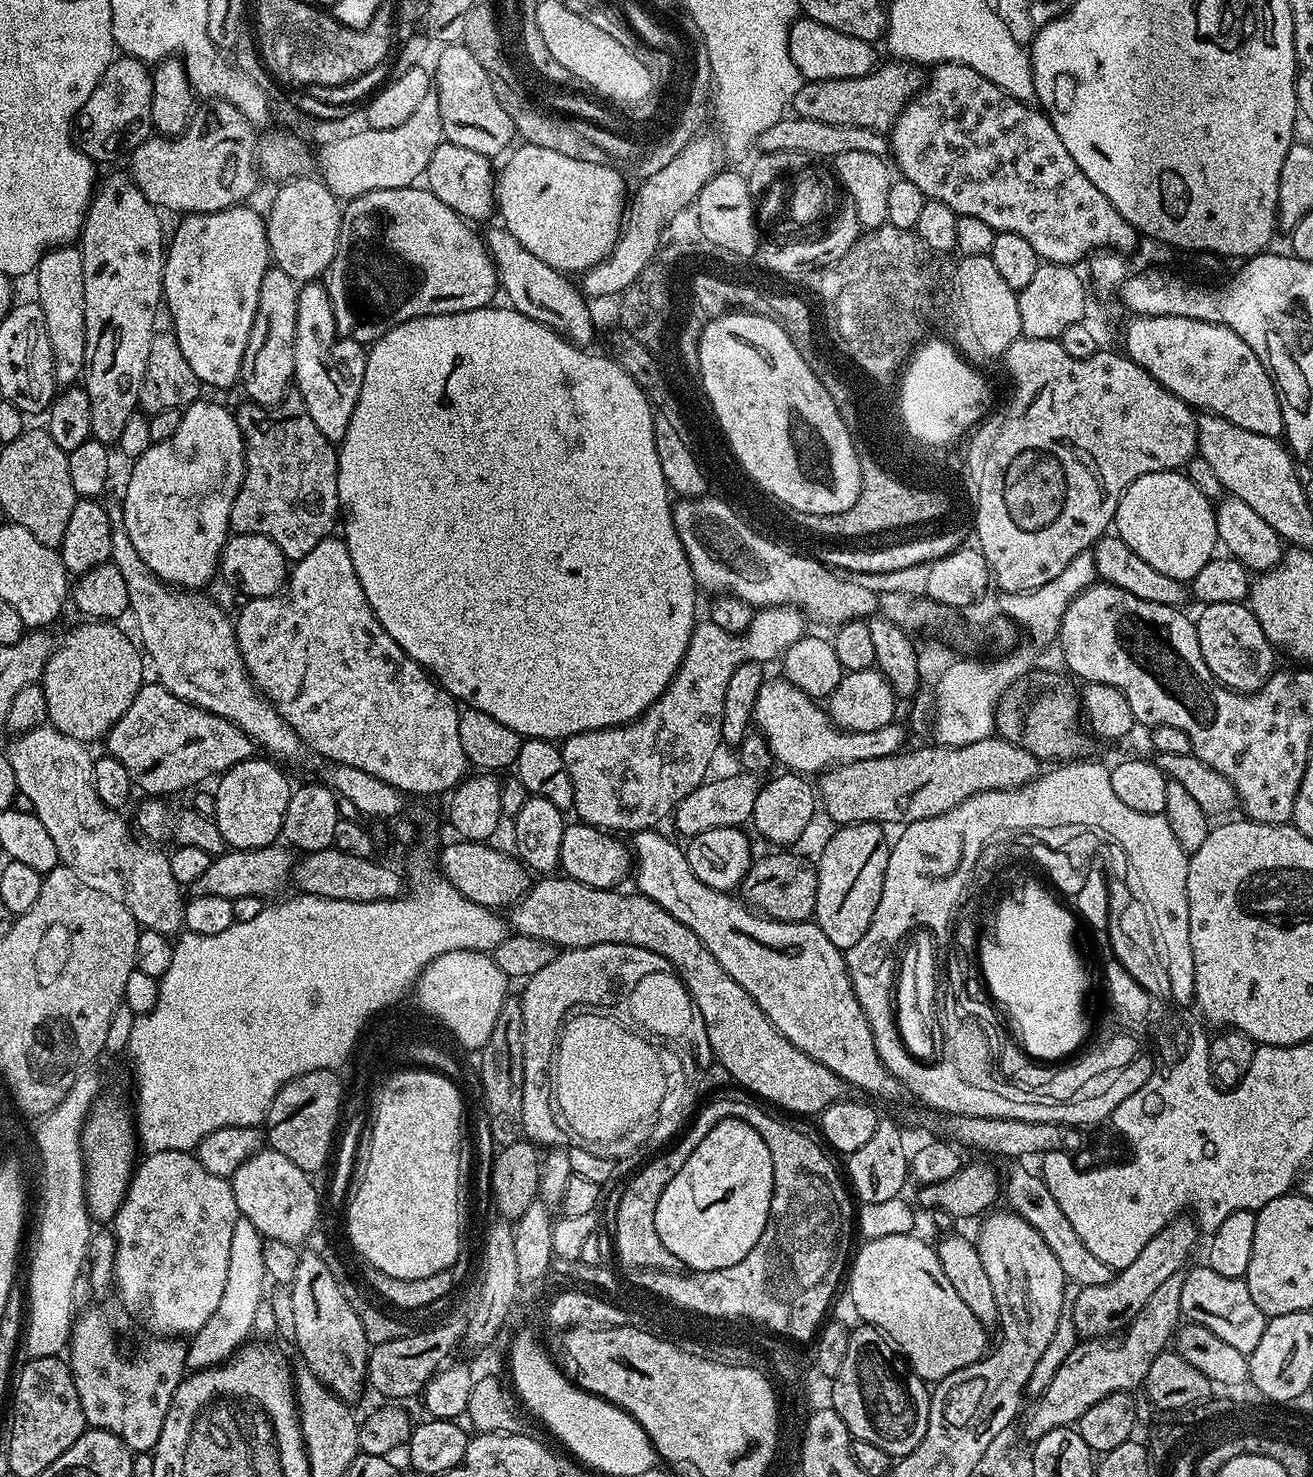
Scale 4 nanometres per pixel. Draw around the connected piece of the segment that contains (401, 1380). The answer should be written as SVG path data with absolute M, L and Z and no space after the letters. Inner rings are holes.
M462 1314L462 1316L456 1316L449 1324L440 1324L437 1328L428 1328L425 1332L416 1332L416 1330L409 1331L408 1335L402 1338L394 1338L394 1342L382 1342L375 1345L368 1353L368 1375L366 1377L367 1383L370 1388L373 1388L380 1396L385 1396L385 1401L388 1402L404 1402L407 1396L412 1396L421 1393L437 1371L442 1368L444 1359L451 1354L456 1348L456 1343L459 1340L465 1339L468 1330L468 1316Z

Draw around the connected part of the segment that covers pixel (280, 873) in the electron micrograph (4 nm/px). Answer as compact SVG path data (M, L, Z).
M280 847L255 848L254 850L242 850L241 848L225 850L222 855L212 859L210 866L206 866L206 871L202 874L202 878L198 878L198 882L194 882L190 886L191 895L218 894L218 898L226 898L231 901L238 898L246 898L247 896L261 898L279 897L281 895L279 892L284 887L289 887L294 867L293 853L287 847L284 847L285 849Z

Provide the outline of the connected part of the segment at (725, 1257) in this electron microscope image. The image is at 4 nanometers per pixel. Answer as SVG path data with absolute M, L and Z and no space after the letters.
M742 1120L718 1122L658 1198L654 1224L666 1250L694 1272L718 1271L742 1262L764 1233L775 1169L770 1150L754 1126Z

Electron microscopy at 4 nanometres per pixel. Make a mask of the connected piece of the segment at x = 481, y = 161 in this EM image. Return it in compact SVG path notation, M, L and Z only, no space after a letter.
M445 142L438 146L438 150L434 150L434 154L430 154L430 162L428 163L428 171L426 173L426 187L439 200L446 202L446 206L450 206L450 210L454 210L456 215L465 221L484 220L491 212L493 215L494 209L497 207L497 173L494 171L494 168L492 172L492 164L493 161L487 156L478 154L478 150L466 150L466 146L458 146L457 144Z

